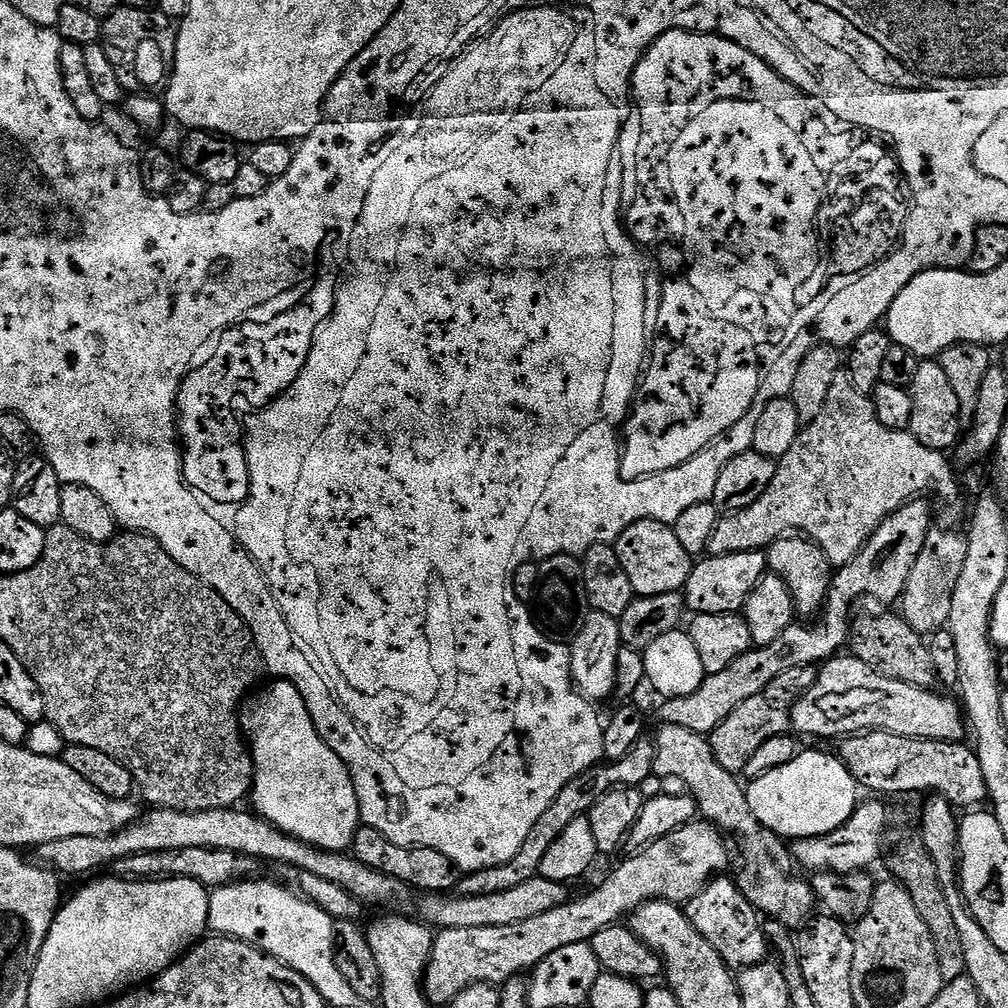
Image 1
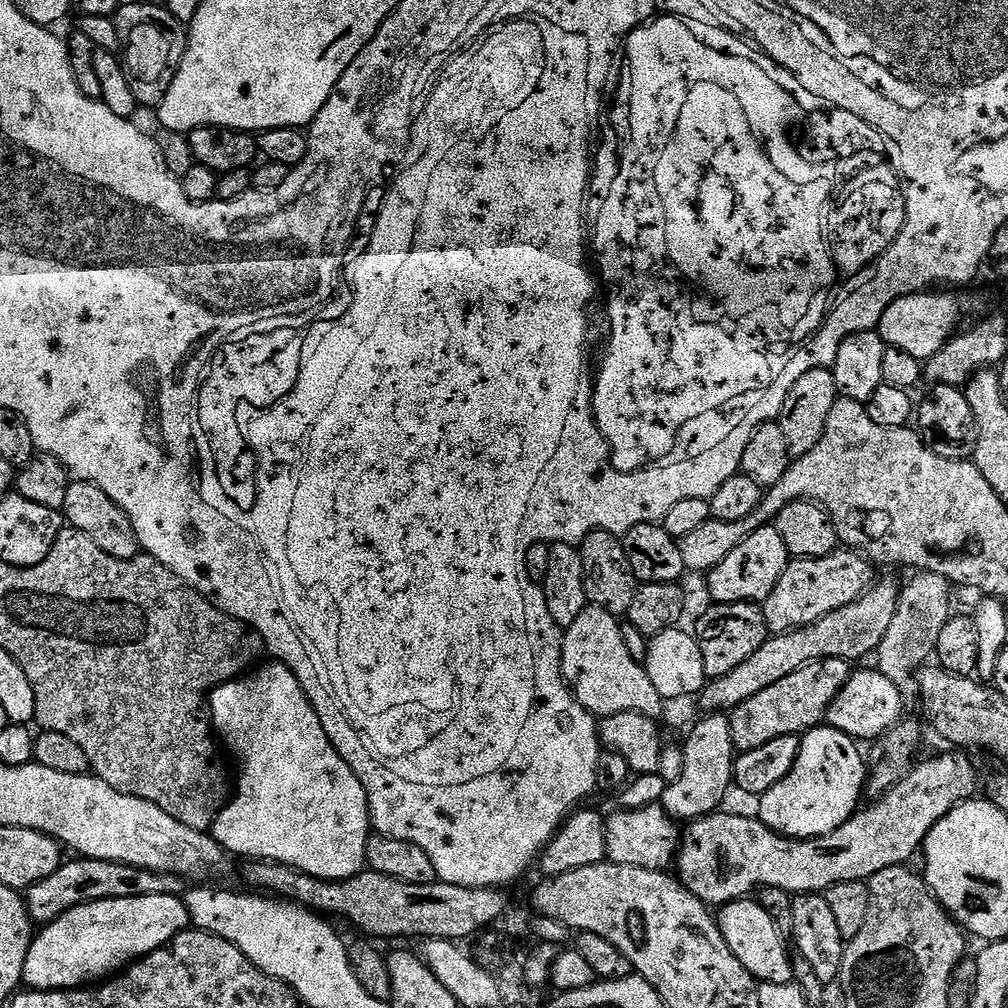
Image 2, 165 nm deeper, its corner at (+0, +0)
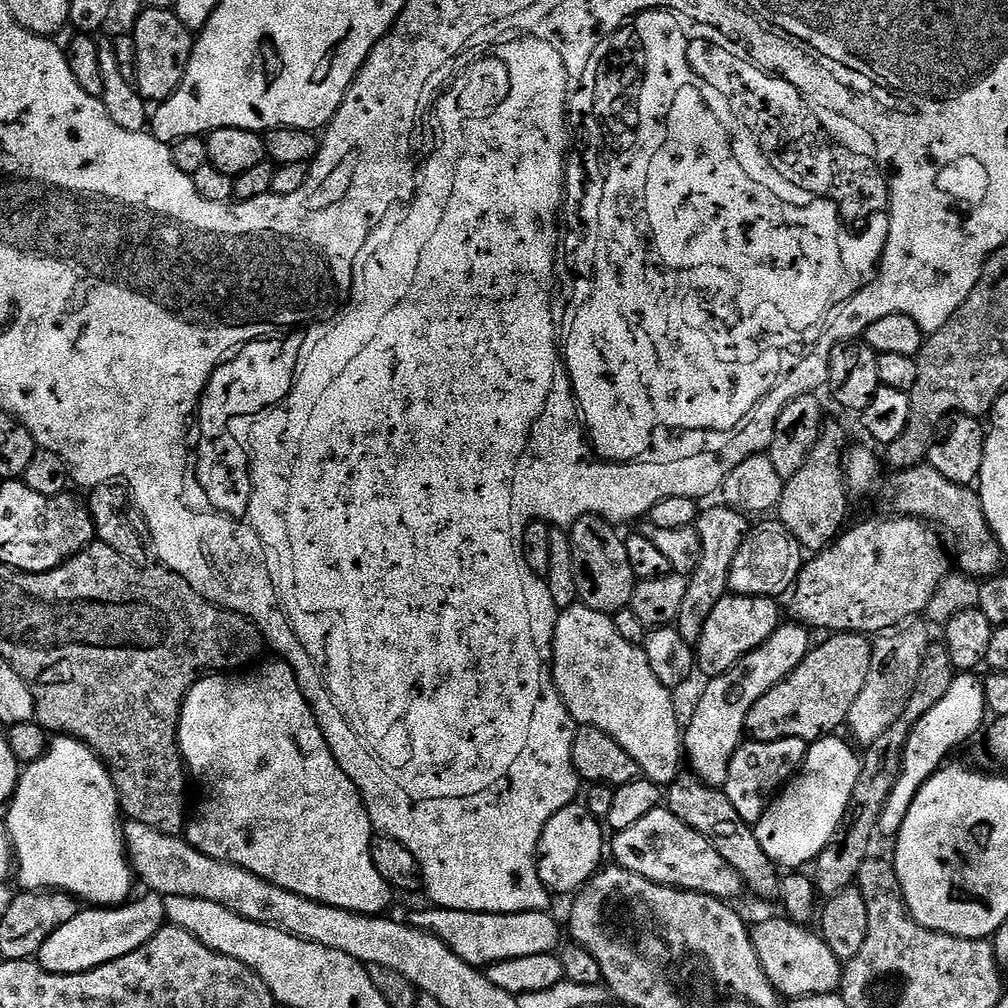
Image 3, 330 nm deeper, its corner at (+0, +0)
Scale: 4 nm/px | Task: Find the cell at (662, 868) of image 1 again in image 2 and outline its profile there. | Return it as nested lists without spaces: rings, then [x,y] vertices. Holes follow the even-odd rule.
[[[944,750],[941,756],[932,756],[929,760],[921,759],[912,769],[906,774],[906,778],[902,778],[902,782],[898,782],[893,786],[888,793],[871,801],[872,805],[861,807],[859,811],[852,815],[842,826],[838,826],[838,830],[834,830],[825,836],[816,836],[812,840],[794,840],[786,836],[778,836],[771,832],[763,822],[761,822],[755,815],[752,816],[735,816],[732,812],[721,810],[712,813],[710,816],[704,816],[700,820],[693,820],[687,825],[688,828],[683,829],[682,835],[678,840],[678,847],[676,850],[676,858],[674,861],[674,872],[681,884],[686,890],[690,890],[690,894],[694,894],[694,898],[698,898],[703,904],[709,906],[723,906],[734,902],[735,900],[742,900],[751,897],[753,893],[761,888],[777,888],[778,890],[786,890],[793,894],[803,894],[805,892],[815,892],[817,894],[823,893],[824,889],[834,886],[838,882],[854,882],[855,880],[867,881],[874,874],[878,874],[878,870],[890,870],[890,866],[898,866],[899,864],[907,865],[908,859],[912,855],[919,853],[924,846],[924,839],[930,834],[930,830],[934,830],[934,826],[938,822],[942,822],[942,818],[946,818],[946,814],[950,814],[950,810],[954,810],[959,804],[965,804],[970,799],[977,795],[976,787],[980,784],[980,776],[976,773],[976,768],[972,765],[972,760],[967,751],[964,750]]]

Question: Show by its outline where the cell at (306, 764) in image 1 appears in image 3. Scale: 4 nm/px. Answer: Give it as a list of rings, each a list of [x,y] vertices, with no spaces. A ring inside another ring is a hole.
[[[265,659],[251,670],[244,670],[239,674],[209,674],[189,690],[188,697],[184,700],[180,711],[180,725],[176,731],[176,744],[180,747],[180,756],[184,760],[184,767],[189,777],[195,783],[197,780],[198,783],[204,784],[204,797],[201,798],[196,813],[193,816],[191,813],[186,824],[186,839],[202,854],[250,870],[250,874],[274,886],[282,886],[302,898],[310,898],[314,902],[334,906],[338,910],[350,910],[358,913],[359,916],[379,916],[387,913],[388,903],[391,902],[392,896],[394,897],[394,892],[382,878],[382,874],[374,870],[372,861],[374,829],[364,800],[360,797],[360,792],[354,786],[352,779],[344,773],[342,766],[338,766],[318,726],[316,715],[312,713],[312,707],[309,706],[308,699],[304,697],[304,691],[298,686],[294,670],[285,660],[271,659],[268,661]]]

